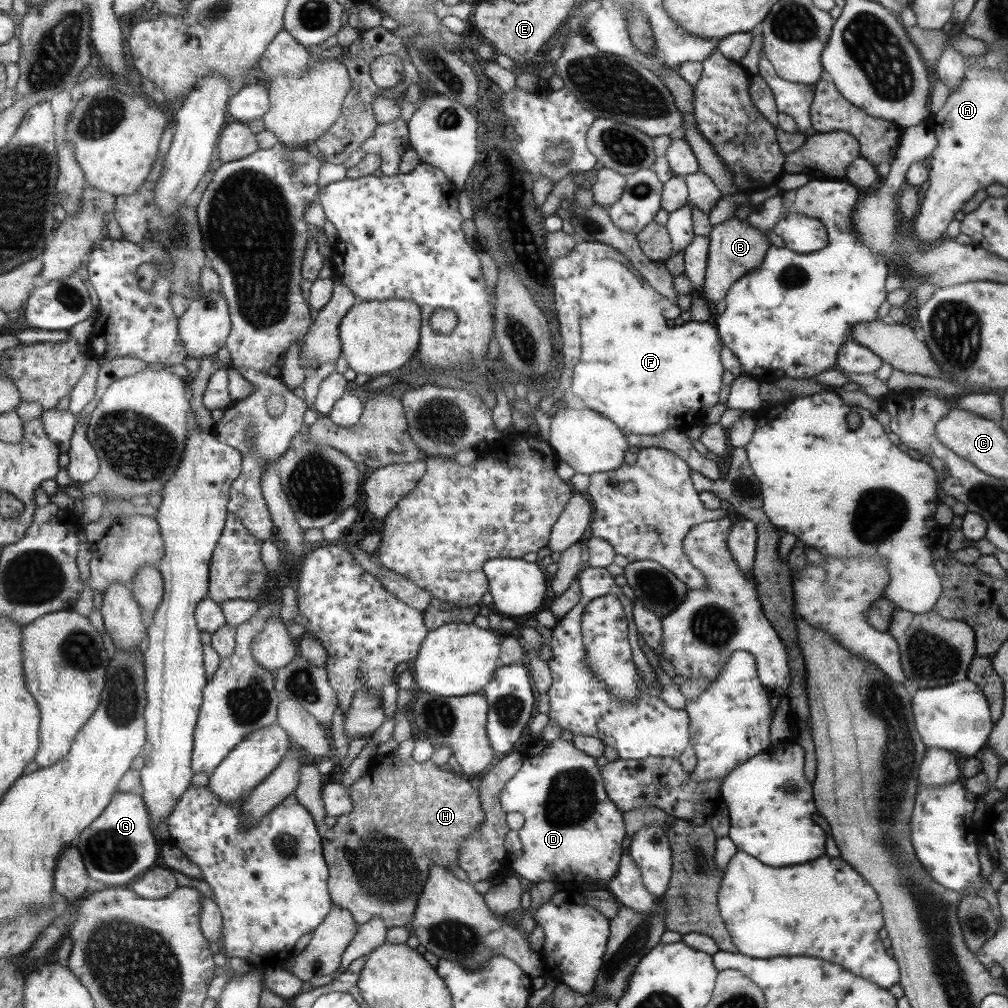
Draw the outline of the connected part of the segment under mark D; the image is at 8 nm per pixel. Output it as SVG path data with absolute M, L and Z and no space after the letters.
M541 738L524 750L521 764L520 772L504 788L501 796L503 810L520 812L525 818L525 823L519 830L524 853L511 856L512 872L531 883L573 880L581 884L589 880L610 880L617 872L621 842L626 832L623 832L619 808L607 798L608 794L603 796L604 780L601 780L602 774L599 774L599 768L595 766L595 758L577 750L571 740Z

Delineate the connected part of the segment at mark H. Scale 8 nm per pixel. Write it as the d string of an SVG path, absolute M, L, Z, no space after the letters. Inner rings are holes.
M395 751L389 754L376 756L376 760L371 764L371 768L369 768L366 774L355 782L355 784L352 784L351 788L354 804L353 812L338 817L338 820L333 827L326 828L322 831L325 858L327 859L330 868L328 885L330 893L332 894L334 906L345 907L347 910L350 910L356 918L356 921L361 925L372 921L375 917L381 917L385 920L389 928L395 928L395 926L407 926L407 924L411 924L414 919L418 900L420 899L425 883L429 878L430 866L432 864L440 864L441 866L449 866L449 868L451 868L453 862L459 866L460 846L472 832L475 832L480 827L482 820L485 818L485 811L483 811L483 805L481 805L480 790L476 788L473 783L471 784L471 782L463 779L463 775L449 770L447 767L441 767L432 760L421 763L417 762L411 756L407 761L403 761Z

